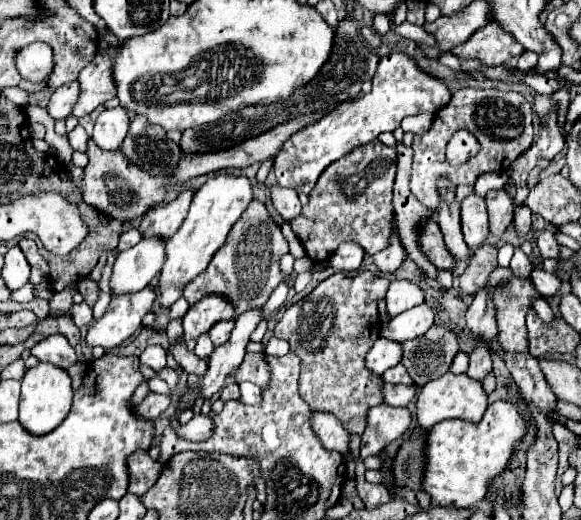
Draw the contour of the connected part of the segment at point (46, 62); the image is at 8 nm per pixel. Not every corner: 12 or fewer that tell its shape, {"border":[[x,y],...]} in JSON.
{"border":[[32,43],[18,53],[22,79],[42,83],[54,71],[52,47]]}

